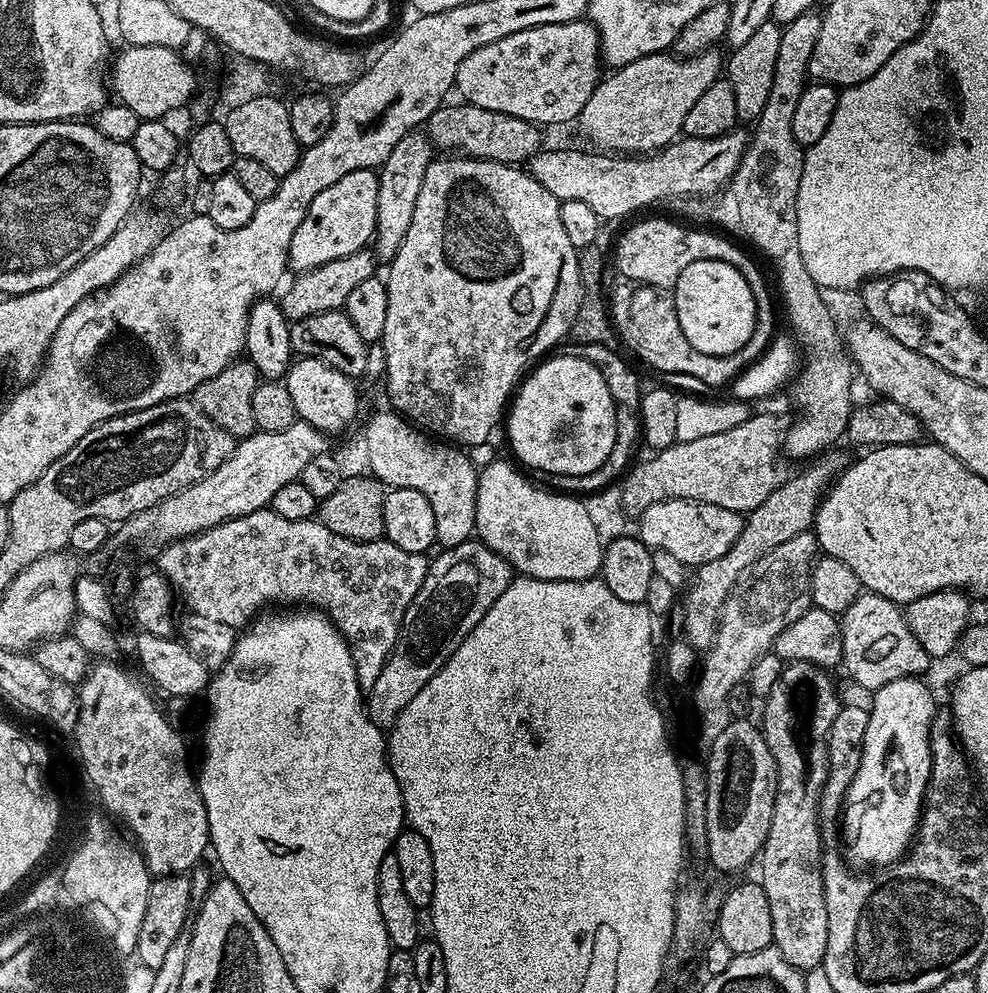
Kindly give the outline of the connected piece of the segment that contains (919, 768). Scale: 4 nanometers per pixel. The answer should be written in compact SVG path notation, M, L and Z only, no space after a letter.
M907 676L898 682L886 682L886 686L871 693L872 708L867 709L868 721L862 729L864 745L858 748L856 773L846 793L848 808L843 816L848 820L848 837L843 842L851 842L852 853L847 857L853 865L871 866L873 869L886 868L904 859L916 838L916 825L928 795L928 779L932 755L930 754L930 730L938 705L932 692L923 684L923 679Z

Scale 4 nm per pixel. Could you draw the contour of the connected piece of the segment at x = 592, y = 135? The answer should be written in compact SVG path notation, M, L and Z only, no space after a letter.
M719 51L703 52L701 56L681 58L675 54L655 52L653 56L638 58L626 66L609 71L596 85L594 94L586 98L578 117L578 125L589 140L589 145L600 150L611 150L616 154L652 154L667 148L683 133L686 114L694 107L694 102L702 98L702 93L722 76L722 56Z

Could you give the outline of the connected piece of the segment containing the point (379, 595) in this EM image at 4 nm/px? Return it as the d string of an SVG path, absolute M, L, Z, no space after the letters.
M269 507L227 520L196 536L176 540L161 549L157 556L157 571L168 580L179 597L181 594L191 613L228 624L235 630L255 619L264 610L264 605L276 601L286 601L290 606L300 602L299 605L323 610L347 641L354 660L356 681L364 690L371 688L381 673L397 640L401 620L414 594L421 588L430 563L423 553L401 550L383 538L373 541L348 539L334 534L319 519L290 522Z

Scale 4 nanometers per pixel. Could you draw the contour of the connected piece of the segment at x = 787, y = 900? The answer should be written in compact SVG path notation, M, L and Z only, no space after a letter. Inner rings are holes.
M792 662L792 663L789 663L789 664L788 664L788 665L787 665L787 667L785 667L785 668L784 668L784 669L783 669L783 671L781 671L781 673L780 673L780 677L779 677L779 678L778 678L778 680L777 680L777 682L776 682L776 684L775 684L775 686L773 686L773 687L772 687L772 689L771 689L771 690L770 690L770 694L769 694L769 695L768 695L768 696L767 696L767 697L766 697L766 699L765 699L765 700L764 700L764 701L763 701L763 704L764 704L764 724L763 724L763 723L762 723L762 731L763 731L763 734L764 734L764 737L765 737L765 738L766 738L766 744L767 744L767 745L768 745L768 746L770 746L770 750L771 750L771 751L772 751L772 753L773 753L773 754L774 754L774 760L775 760L775 762L776 762L776 769L777 769L777 770L778 770L778 782L777 782L777 783L776 783L776 797L775 797L775 798L774 798L774 818L770 818L770 834L766 834L766 842L765 842L765 843L764 843L764 849L762 849L762 851L760 851L760 855L759 855L759 857L758 857L758 865L759 865L759 864L760 864L760 876L758 876L758 882L759 882L759 883L760 883L760 885L761 885L761 886L762 886L762 890L766 890L766 898L767 898L767 900L769 900L769 901L770 901L770 919L772 919L772 920L773 920L773 921L774 921L774 934L773 934L773 935L772 935L772 942L773 942L773 945L774 945L774 947L776 947L776 948L777 948L777 949L778 949L778 950L779 950L779 952L780 952L780 953L781 953L781 954L782 954L782 958L786 958L786 962L790 962L790 966L794 966L794 967L795 967L795 968L797 968L797 969L798 969L798 970L799 970L799 971L800 971L800 972L803 972L803 973L805 973L805 974L807 974L807 973L809 973L809 972L811 972L811 971L812 971L812 969L814 969L814 968L818 968L818 967L821 967L821 965L823 965L823 962L824 962L824 955L825 955L825 954L826 954L826 938L827 938L827 937L828 937L828 919L827 919L827 918L826 918L826 898L825 898L825 897L824 897L824 849L825 849L825 847L826 847L826 844L825 844L825 841L824 841L824 842L822 842L822 841L820 841L820 824L819 824L819 820L820 820L820 818L819 818L819 816L818 816L818 815L817 815L817 814L816 814L816 795L818 795L818 794L819 794L819 792L822 792L822 791L823 791L823 790L824 790L824 789L825 789L825 787L824 787L824 783L825 783L825 782L826 782L826 778L827 778L827 777L828 777L828 731L829 731L829 730L830 730L830 729L832 729L832 723L833 723L833 722L834 722L834 718L838 718L838 714L839 714L839 713L840 713L840 710L841 710L841 707L842 707L842 701L840 701L840 696L839 696L839 694L838 694L838 693L836 693L836 688L835 688L835 686L834 686L834 685L832 685L832 684L831 684L831 682L830 682L830 681L828 681L828 680L820 680L820 681L818 681L818 682L817 682L817 684L816 684L816 675L818 675L818 669L817 669L817 667L816 667L816 665L814 665L814 664L810 664L810 663L808 663L808 662ZM815 684L816 684L816 736L817 736L817 740L815 740L815 738L814 738L814 737L812 737L812 736L808 736L808 728L807 728L807 726L806 726L806 725L804 725L804 724L800 724L800 712L799 712L799 710L798 710L798 709L796 709L796 688L812 688L812 687L814 687L814 686L815 686Z

